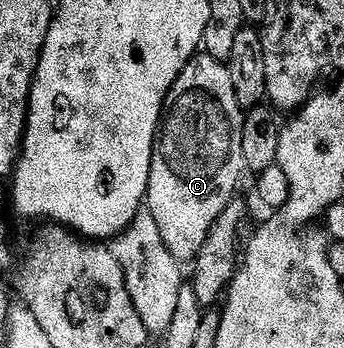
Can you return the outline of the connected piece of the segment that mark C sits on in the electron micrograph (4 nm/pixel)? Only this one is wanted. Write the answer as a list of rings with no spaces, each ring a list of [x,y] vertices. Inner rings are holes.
[[[199,52],[190,59],[166,95],[154,144],[145,205],[156,220],[156,228],[160,228],[160,236],[164,236],[168,252],[172,252],[179,263],[193,263],[200,248],[204,248],[204,240],[208,240],[208,232],[212,232],[212,224],[216,224],[220,212],[224,212],[224,208],[228,208],[230,201],[239,193],[238,181],[246,170],[242,143],[243,117],[244,110],[236,100],[227,63],[217,62],[205,52]]]

